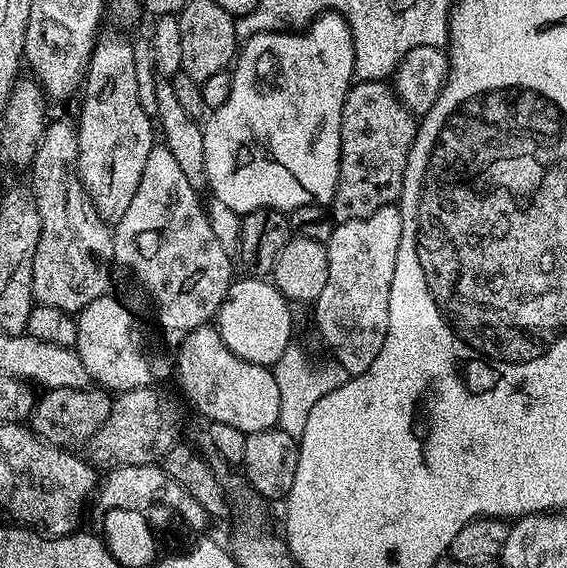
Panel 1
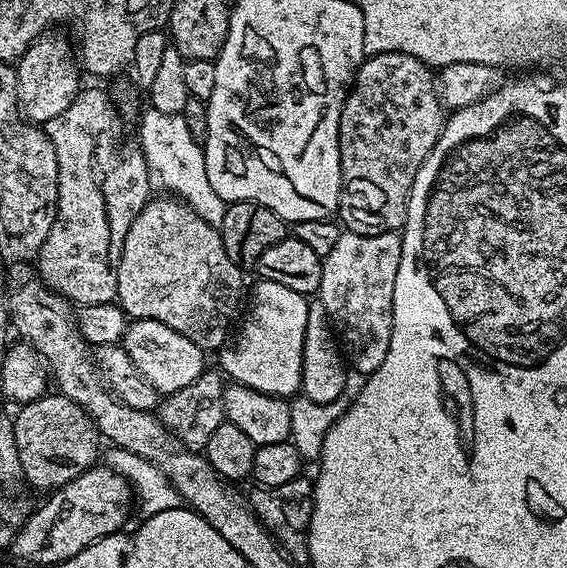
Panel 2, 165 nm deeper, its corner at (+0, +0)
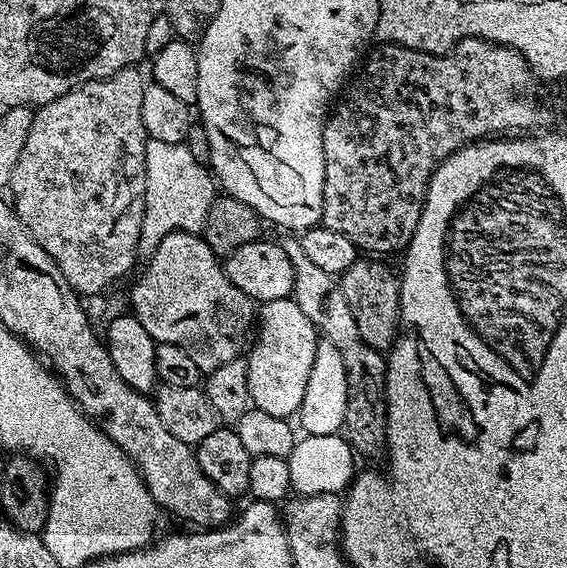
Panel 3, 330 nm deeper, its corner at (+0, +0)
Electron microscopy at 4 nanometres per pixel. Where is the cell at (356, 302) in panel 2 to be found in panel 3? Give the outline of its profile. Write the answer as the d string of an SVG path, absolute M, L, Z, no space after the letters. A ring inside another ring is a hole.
M357 258L354 266L339 277L340 289L346 294L346 302L350 302L350 310L358 322L358 334L362 334L362 342L372 348L391 349L396 343L400 323L400 282L397 273L392 273L380 258Z

